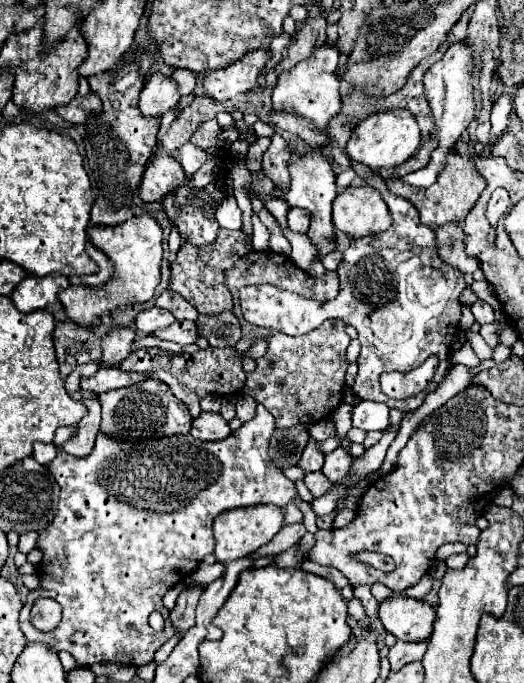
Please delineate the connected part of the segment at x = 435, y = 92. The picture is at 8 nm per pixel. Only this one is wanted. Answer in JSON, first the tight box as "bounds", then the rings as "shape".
{"bounds":[401,40,477,188],"shape":[[[461,40],[461,42],[451,42],[447,52],[443,54],[443,58],[439,62],[435,62],[425,72],[425,76],[423,76],[425,96],[427,96],[427,102],[431,108],[431,116],[435,120],[435,126],[429,132],[429,138],[433,142],[437,142],[437,148],[431,152],[431,160],[427,162],[427,166],[403,176],[401,178],[403,182],[407,182],[415,188],[429,188],[437,180],[439,172],[443,170],[447,154],[453,150],[453,146],[459,142],[461,134],[475,120],[475,80],[473,80],[475,68],[477,68],[475,66],[475,50],[467,40]]]}

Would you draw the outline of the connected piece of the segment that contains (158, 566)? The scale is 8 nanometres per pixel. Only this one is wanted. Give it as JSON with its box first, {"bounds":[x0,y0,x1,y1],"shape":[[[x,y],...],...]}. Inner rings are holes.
{"bounds":[21,404,297,666],"shape":[[[257,404],[255,418],[219,442],[201,442],[191,434],[159,440],[117,442],[99,434],[95,448],[87,458],[75,458],[67,452],[59,452],[47,466],[61,486],[59,510],[47,530],[39,532],[37,540],[37,546],[45,554],[43,562],[37,566],[41,586],[29,592],[21,610],[21,630],[27,642],[47,644],[55,652],[65,650],[75,658],[77,666],[91,666],[107,660],[129,666],[149,664],[155,650],[175,634],[169,610],[163,606],[163,596],[175,584],[185,582],[199,568],[203,558],[213,552],[213,520],[221,512],[233,508],[257,504],[275,504],[283,508],[297,494],[295,482],[291,482],[273,460],[269,460],[273,430],[275,418],[267,412],[267,408],[263,408],[263,404]],[[41,596],[53,598],[63,606],[63,620],[51,632],[39,632],[29,622],[31,606]],[[155,610],[165,618],[163,632],[149,626],[149,616]]]}

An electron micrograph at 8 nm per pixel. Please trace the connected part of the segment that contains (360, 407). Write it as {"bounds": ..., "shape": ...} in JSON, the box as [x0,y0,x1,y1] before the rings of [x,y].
{"bounds":[353,400,389,432],"shape":[[[361,400],[353,406],[353,426],[365,432],[385,430],[389,426],[389,406],[383,402]]]}

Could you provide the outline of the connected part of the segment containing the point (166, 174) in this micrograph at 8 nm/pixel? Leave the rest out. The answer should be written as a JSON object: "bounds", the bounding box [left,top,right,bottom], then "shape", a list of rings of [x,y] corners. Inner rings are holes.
{"bounds":[139,152,185,204],"shape":[[[159,152],[143,172],[139,194],[147,204],[161,202],[163,196],[167,196],[167,192],[177,190],[183,182],[185,182],[185,172],[181,164],[175,158]]]}

